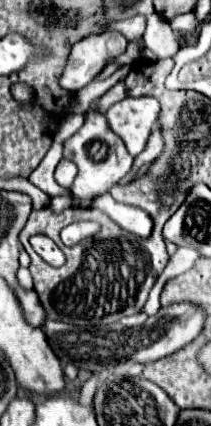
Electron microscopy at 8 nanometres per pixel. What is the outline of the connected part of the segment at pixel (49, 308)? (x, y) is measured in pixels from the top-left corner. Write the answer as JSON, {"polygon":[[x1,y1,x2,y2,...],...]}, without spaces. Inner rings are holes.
{"polygon":[[49,207,32,210,27,225,19,235,19,241,31,257,29,269,35,281,35,291,47,317,81,327,111,325,117,323,121,317,139,313,147,301,149,289,153,287,167,261,165,245,161,245,161,229,153,229,153,233,147,239,133,235,131,245,131,233,121,229,115,221,111,221,103,211,97,209,81,211,69,207,60,214,55,214],[76,221,99,221,103,225,103,231,99,233,97,241,81,241,75,247,63,245,61,229],[37,233,51,237,57,243,57,247,65,253,67,261,63,267,51,267,33,251,33,247,29,245,29,237]]}

